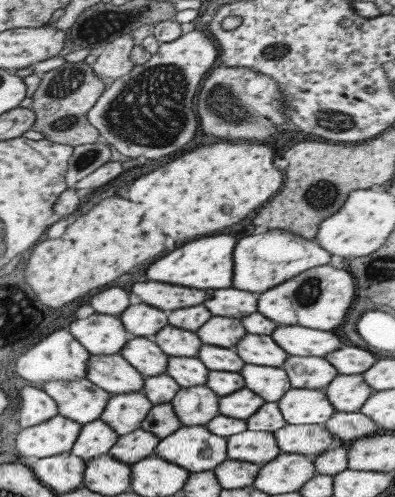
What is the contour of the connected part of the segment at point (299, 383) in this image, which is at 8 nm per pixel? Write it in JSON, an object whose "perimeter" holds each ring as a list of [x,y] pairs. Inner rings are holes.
{"perimeter":[[[287,356],[281,368],[287,372],[291,388],[323,390],[337,376],[327,360],[315,356]]]}

